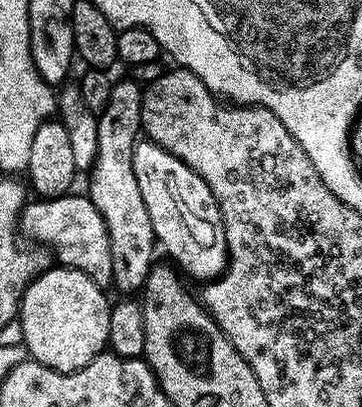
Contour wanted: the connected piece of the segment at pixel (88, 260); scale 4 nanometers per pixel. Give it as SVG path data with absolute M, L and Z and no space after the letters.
M69 192L61 198L29 201L20 213L20 229L25 239L48 247L59 265L82 271L102 288L111 287L114 256L110 256L110 232L106 228L106 220L102 220L87 193L76 193Z

